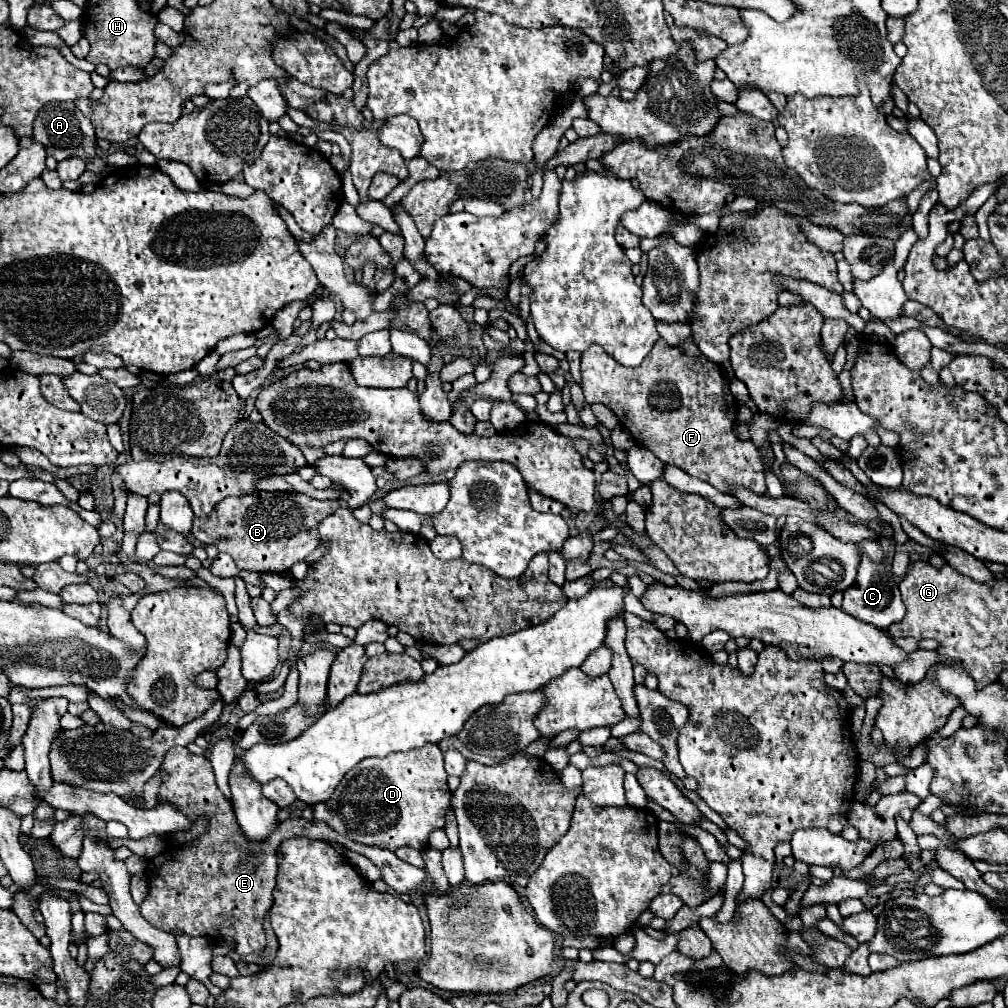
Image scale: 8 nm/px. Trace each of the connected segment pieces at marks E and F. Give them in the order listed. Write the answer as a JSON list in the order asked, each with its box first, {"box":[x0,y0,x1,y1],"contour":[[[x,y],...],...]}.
[{"box":[139,748,427,956],"contour":[[[171,748],[163,760],[163,786],[159,800],[167,800],[179,806],[187,816],[197,820],[201,814],[209,816],[209,832],[193,840],[191,844],[167,846],[163,854],[147,862],[149,894],[139,906],[143,918],[165,932],[183,930],[189,936],[225,938],[235,944],[237,954],[245,956],[261,952],[265,948],[263,918],[273,904],[273,888],[277,868],[267,868],[267,862],[275,862],[275,852],[285,838],[305,836],[311,840],[333,840],[347,846],[353,852],[367,856],[383,874],[383,882],[389,884],[397,894],[409,894],[417,890],[425,880],[427,872],[405,864],[393,852],[375,846],[357,844],[341,834],[335,834],[327,824],[307,822],[303,818],[291,818],[279,822],[277,832],[263,840],[251,842],[241,832],[231,802],[215,784],[211,762],[205,756],[195,756],[187,748]]]},{"box":[581,338,765,492],"contour":[[[659,338],[645,360],[635,368],[617,364],[601,346],[595,344],[581,354],[581,388],[589,404],[601,402],[609,406],[619,422],[631,432],[635,442],[649,448],[663,464],[673,464],[685,470],[689,476],[709,482],[721,492],[731,492],[733,488],[765,490],[765,474],[759,450],[751,440],[739,440],[733,434],[737,400],[729,392],[729,382],[719,364],[713,364],[709,358],[701,356],[693,344],[693,338],[675,348]]]}]

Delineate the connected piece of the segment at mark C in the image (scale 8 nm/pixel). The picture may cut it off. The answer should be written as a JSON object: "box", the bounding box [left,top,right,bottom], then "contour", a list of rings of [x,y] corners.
{"box":[841,556,905,630],"contour":[[[863,556],[861,564],[859,564],[859,570],[857,570],[855,584],[845,590],[841,610],[845,610],[847,614],[855,616],[861,622],[869,622],[869,624],[877,626],[879,630],[887,630],[893,622],[903,620],[905,606],[901,602],[899,588],[897,588],[897,582],[895,582],[895,576],[893,576],[891,568],[887,564],[879,564],[879,562],[869,560],[867,556]]]}

